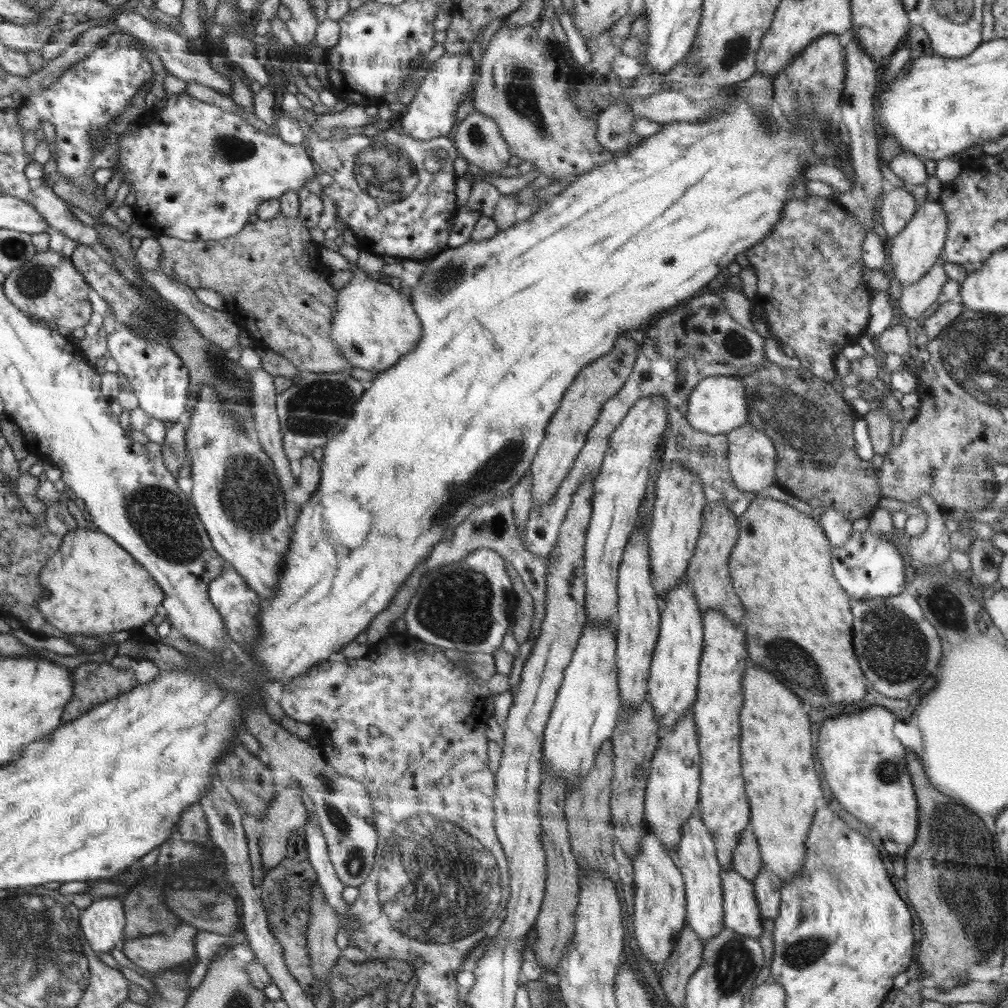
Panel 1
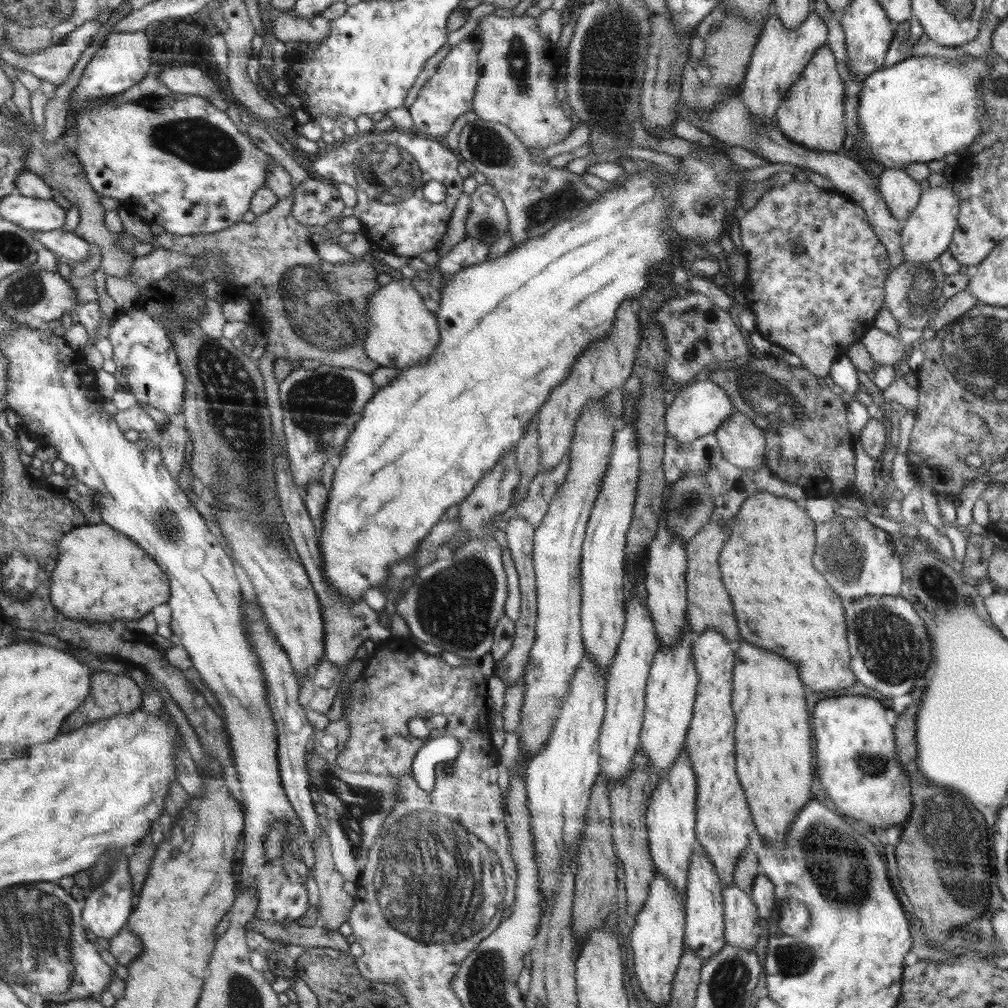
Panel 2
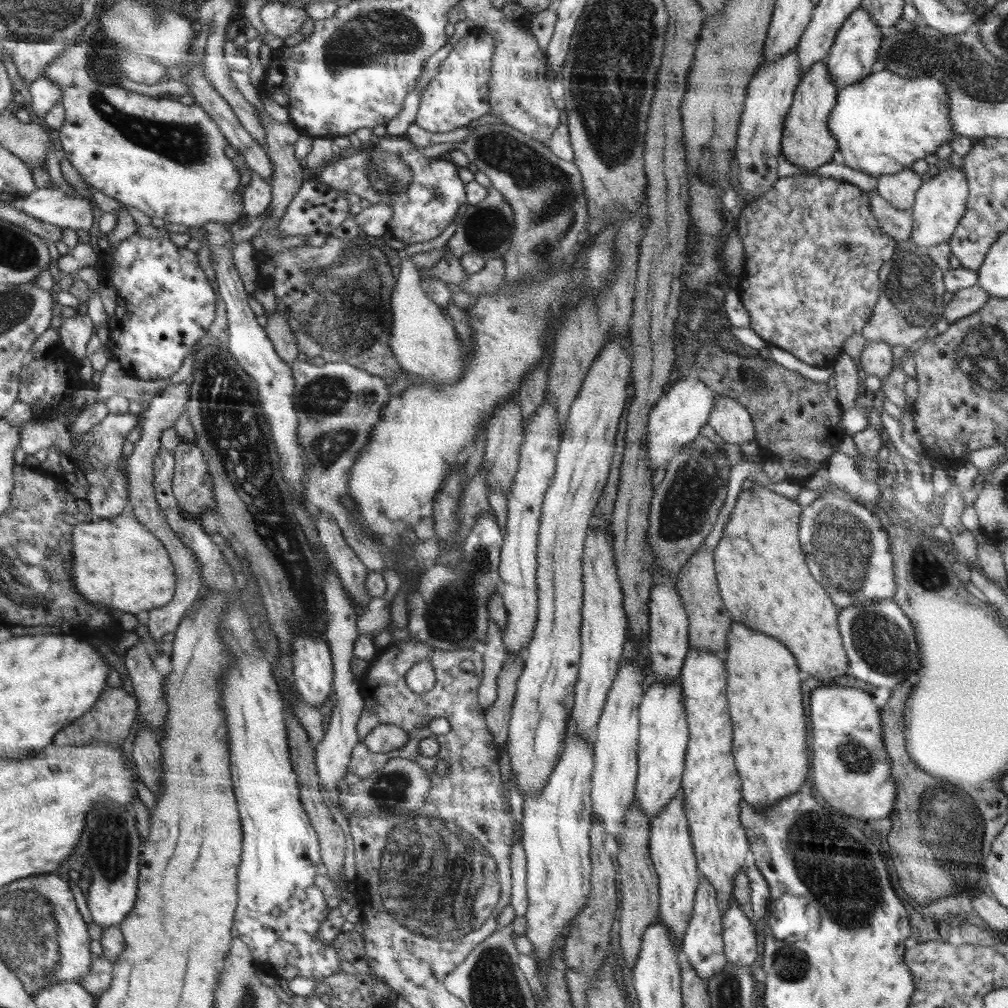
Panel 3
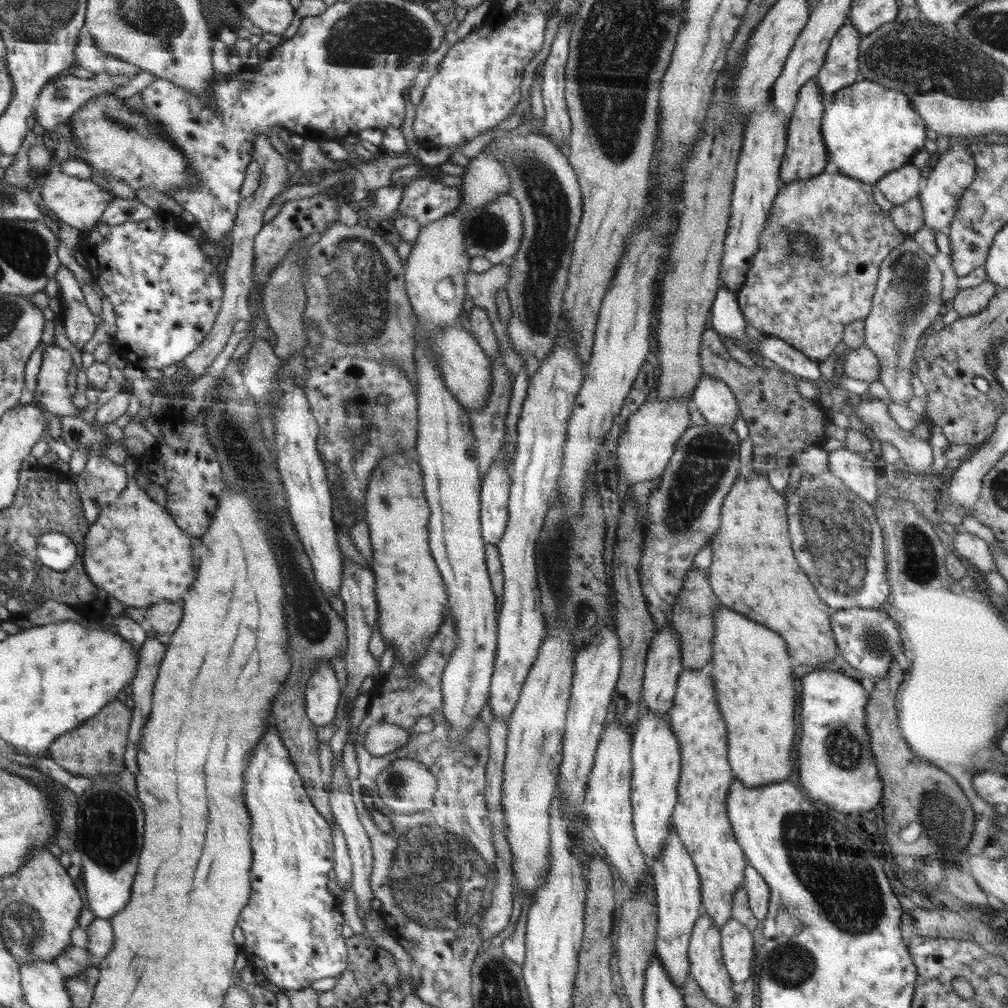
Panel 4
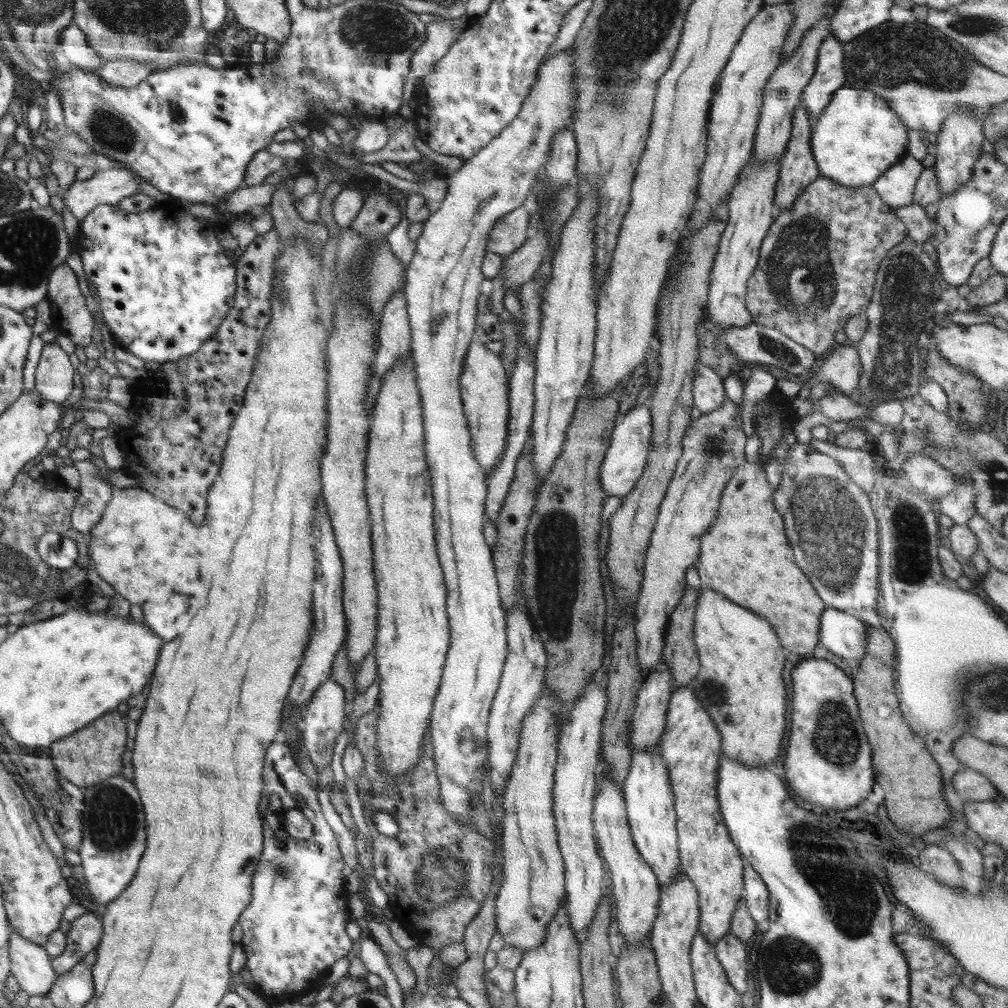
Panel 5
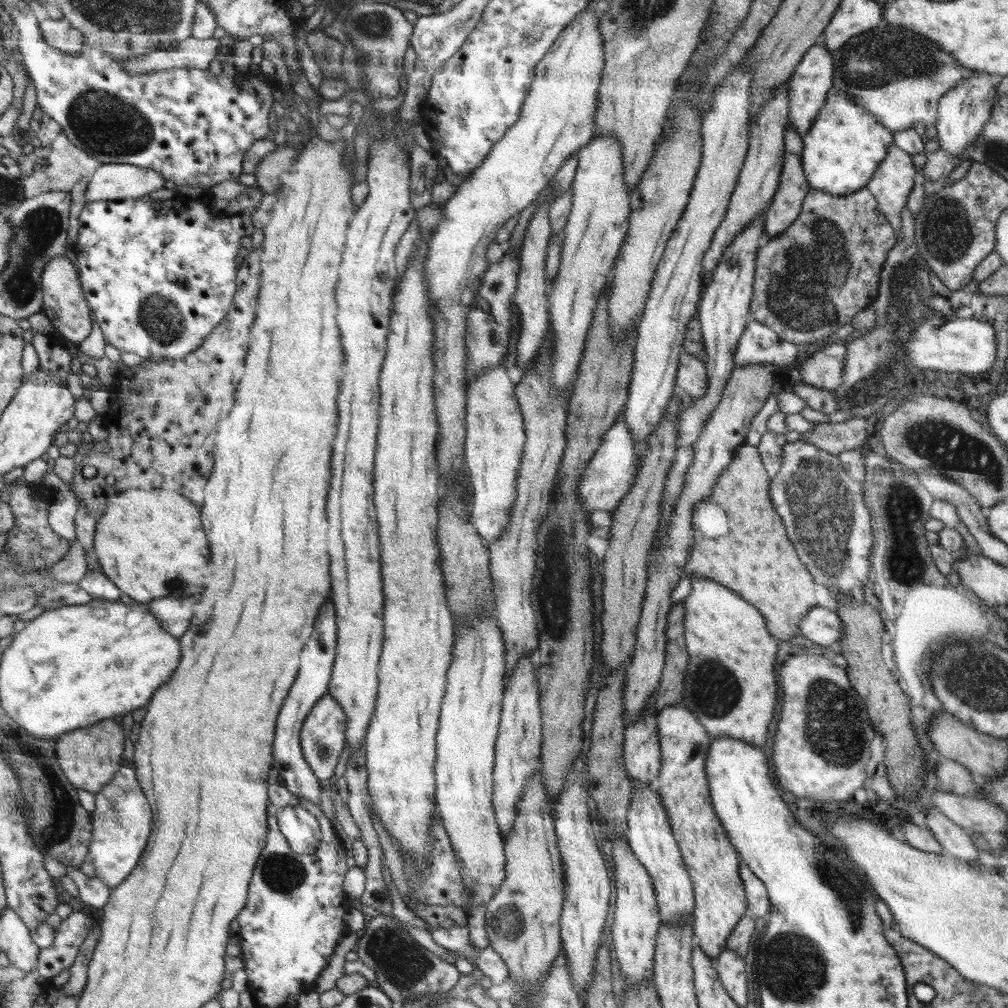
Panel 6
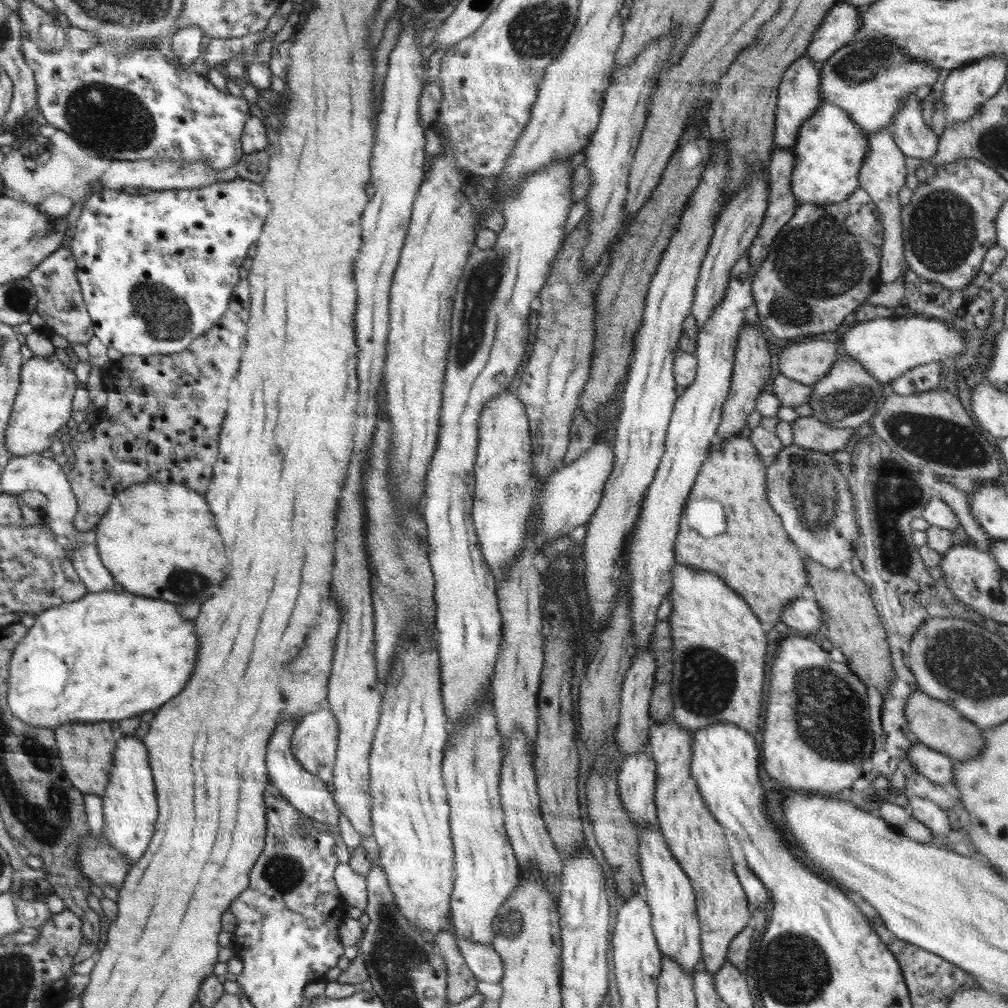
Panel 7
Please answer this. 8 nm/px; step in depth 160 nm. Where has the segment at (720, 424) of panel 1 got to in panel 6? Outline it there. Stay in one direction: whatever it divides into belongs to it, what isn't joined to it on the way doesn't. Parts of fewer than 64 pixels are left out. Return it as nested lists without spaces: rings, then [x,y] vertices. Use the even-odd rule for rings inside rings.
[[[620,418],[604,433],[600,446],[588,461],[579,478],[577,495],[584,510],[608,510],[614,512],[620,500],[631,489],[634,476],[638,470],[638,462],[634,452],[633,436]]]

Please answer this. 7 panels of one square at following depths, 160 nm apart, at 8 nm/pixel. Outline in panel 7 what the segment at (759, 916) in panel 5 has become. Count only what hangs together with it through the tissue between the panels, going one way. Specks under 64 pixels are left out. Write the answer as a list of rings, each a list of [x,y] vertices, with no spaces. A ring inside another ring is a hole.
[[[724,828],[724,834],[734,863],[734,872],[744,889],[747,901],[754,907],[760,908],[768,900],[768,890],[749,867],[743,848],[739,846],[735,834],[726,828]]]

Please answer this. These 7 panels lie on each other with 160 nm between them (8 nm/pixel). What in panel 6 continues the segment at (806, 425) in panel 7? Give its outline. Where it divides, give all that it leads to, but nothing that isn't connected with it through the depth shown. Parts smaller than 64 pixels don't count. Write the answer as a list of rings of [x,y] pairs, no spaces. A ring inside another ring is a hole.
[[[862,418],[841,423],[815,423],[811,431],[802,433],[801,440],[839,455],[841,452],[864,448],[867,421]]]

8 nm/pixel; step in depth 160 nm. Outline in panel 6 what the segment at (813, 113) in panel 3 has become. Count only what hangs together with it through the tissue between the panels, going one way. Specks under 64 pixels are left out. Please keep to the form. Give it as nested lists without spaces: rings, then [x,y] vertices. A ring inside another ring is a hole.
[[[788,127],[784,133],[784,153],[786,153],[786,156],[784,156],[784,164],[780,173],[779,185],[774,193],[771,206],[767,208],[764,215],[764,231],[758,243],[759,249],[767,243],[767,240],[774,238],[782,231],[786,231],[786,229],[792,225],[792,222],[795,222],[796,218],[800,215],[802,203],[804,202],[808,191],[811,189],[808,186],[808,181],[805,179],[803,173],[803,152],[804,142],[802,141],[802,136],[796,132],[796,129]]]

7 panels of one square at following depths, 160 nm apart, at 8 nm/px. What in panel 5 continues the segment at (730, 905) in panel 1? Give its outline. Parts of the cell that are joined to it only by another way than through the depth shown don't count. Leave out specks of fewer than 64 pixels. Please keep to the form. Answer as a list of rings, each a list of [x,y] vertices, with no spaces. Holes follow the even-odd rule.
[[[728,932],[715,945],[715,955],[725,970],[728,982],[742,994],[746,994],[746,945]]]

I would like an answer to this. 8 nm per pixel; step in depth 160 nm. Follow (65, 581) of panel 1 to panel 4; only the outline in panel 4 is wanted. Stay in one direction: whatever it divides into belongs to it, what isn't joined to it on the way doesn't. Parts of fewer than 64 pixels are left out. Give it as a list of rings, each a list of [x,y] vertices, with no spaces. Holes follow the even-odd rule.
[[[132,480],[114,502],[100,511],[98,518],[90,525],[85,536],[84,569],[96,586],[104,588],[118,602],[124,602],[124,606],[145,610],[162,600],[180,602],[191,589],[196,576],[192,568],[194,548],[190,538],[191,535],[176,524],[170,512],[153,501]]]

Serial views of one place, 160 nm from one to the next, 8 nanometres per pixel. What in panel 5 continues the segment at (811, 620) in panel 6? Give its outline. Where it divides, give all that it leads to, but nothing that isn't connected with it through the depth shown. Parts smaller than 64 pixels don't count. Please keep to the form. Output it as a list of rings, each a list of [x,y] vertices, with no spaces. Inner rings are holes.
[[[827,607],[820,617],[820,646],[842,658],[859,662],[865,653],[868,623],[861,622],[845,610]]]

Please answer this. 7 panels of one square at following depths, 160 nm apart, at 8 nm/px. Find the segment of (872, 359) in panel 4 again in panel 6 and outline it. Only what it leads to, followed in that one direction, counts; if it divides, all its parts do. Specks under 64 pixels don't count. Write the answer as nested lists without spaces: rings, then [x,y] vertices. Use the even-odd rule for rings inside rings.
[[[830,342],[802,364],[798,363],[798,372],[809,385],[833,391],[841,385],[846,354],[844,343]]]

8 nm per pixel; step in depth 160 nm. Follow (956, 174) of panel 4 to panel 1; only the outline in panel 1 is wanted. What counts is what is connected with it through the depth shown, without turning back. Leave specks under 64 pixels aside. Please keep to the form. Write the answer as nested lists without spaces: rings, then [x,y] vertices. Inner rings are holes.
[[[930,200],[923,206],[917,207],[917,212],[904,230],[900,231],[890,241],[890,262],[892,262],[892,278],[896,278],[902,285],[914,284],[928,272],[934,264],[939,262],[945,240],[947,239],[948,222],[940,200]]]

